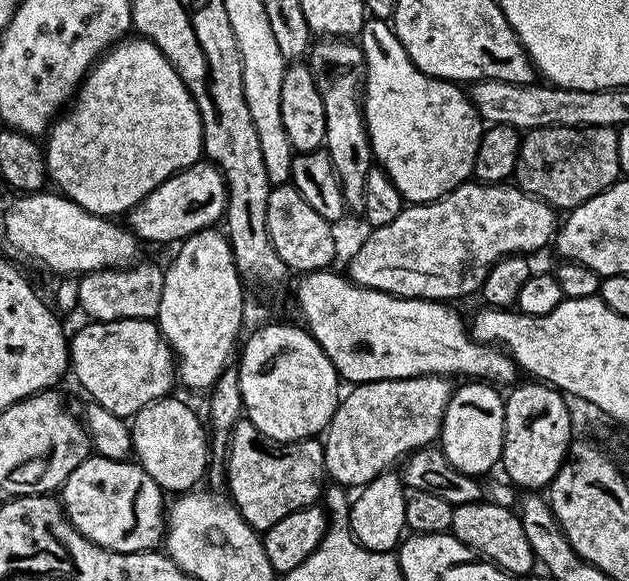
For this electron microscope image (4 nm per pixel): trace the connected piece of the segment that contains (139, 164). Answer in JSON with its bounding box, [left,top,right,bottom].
[44,37,204,217]

